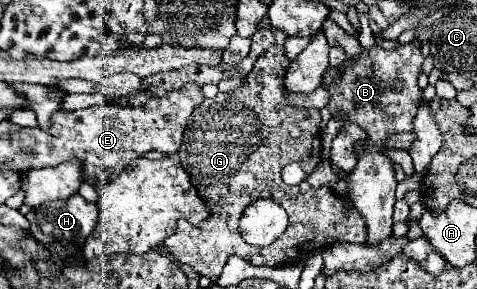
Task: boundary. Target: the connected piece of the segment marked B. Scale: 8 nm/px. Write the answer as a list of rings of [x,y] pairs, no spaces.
[[[412,40],[408,46],[392,50],[372,46],[362,48],[356,58],[346,60],[338,70],[328,68],[322,78],[322,88],[330,94],[328,110],[332,120],[342,118],[342,122],[356,122],[366,132],[366,140],[356,146],[358,164],[348,176],[348,188],[354,208],[366,220],[368,244],[378,244],[392,234],[392,206],[396,202],[394,190],[398,182],[394,178],[394,162],[384,150],[388,150],[390,136],[414,132],[414,116],[422,100],[422,88],[418,86],[422,62],[424,56],[420,40]]]

